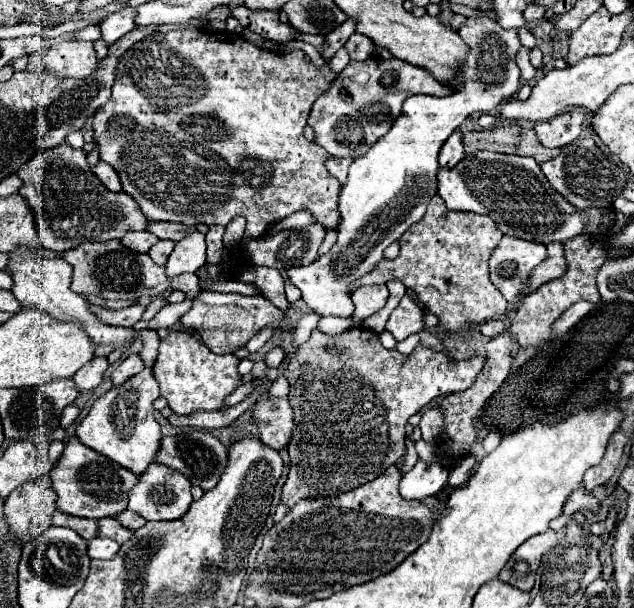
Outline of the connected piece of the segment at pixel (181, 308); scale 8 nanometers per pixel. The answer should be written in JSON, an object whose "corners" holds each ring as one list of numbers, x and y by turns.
{"corners":[[187,297,180,303,169,303,157,313,154,319,149,322,140,320,133,328,135,330,169,328,179,322,180,318,191,309,192,303,193,301]]}

